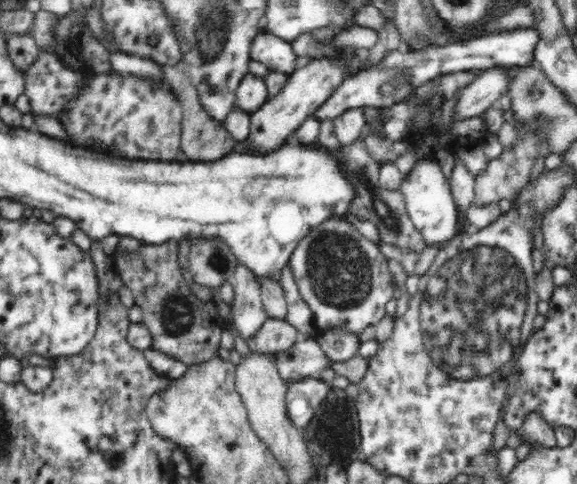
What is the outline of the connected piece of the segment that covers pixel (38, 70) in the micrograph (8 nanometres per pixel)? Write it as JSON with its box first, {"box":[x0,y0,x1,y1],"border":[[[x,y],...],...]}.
{"box":[24,50,83,120],"border":[[[41,50],[32,66],[24,72],[25,94],[30,101],[31,114],[53,116],[59,120],[72,96],[70,92],[75,91],[78,72],[82,70],[83,66],[72,69],[58,56]]]}

